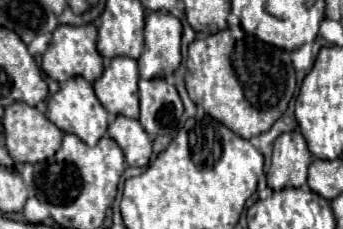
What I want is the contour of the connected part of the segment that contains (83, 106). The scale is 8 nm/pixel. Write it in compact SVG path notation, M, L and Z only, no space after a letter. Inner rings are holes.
M75 76L75 78L63 82L59 92L49 98L49 102L47 102L47 118L57 128L61 128L63 132L71 132L71 134L79 136L89 146L95 146L99 142L99 138L107 132L107 124L109 124L109 112L97 100L97 96L93 92L93 84L87 82L83 76Z

